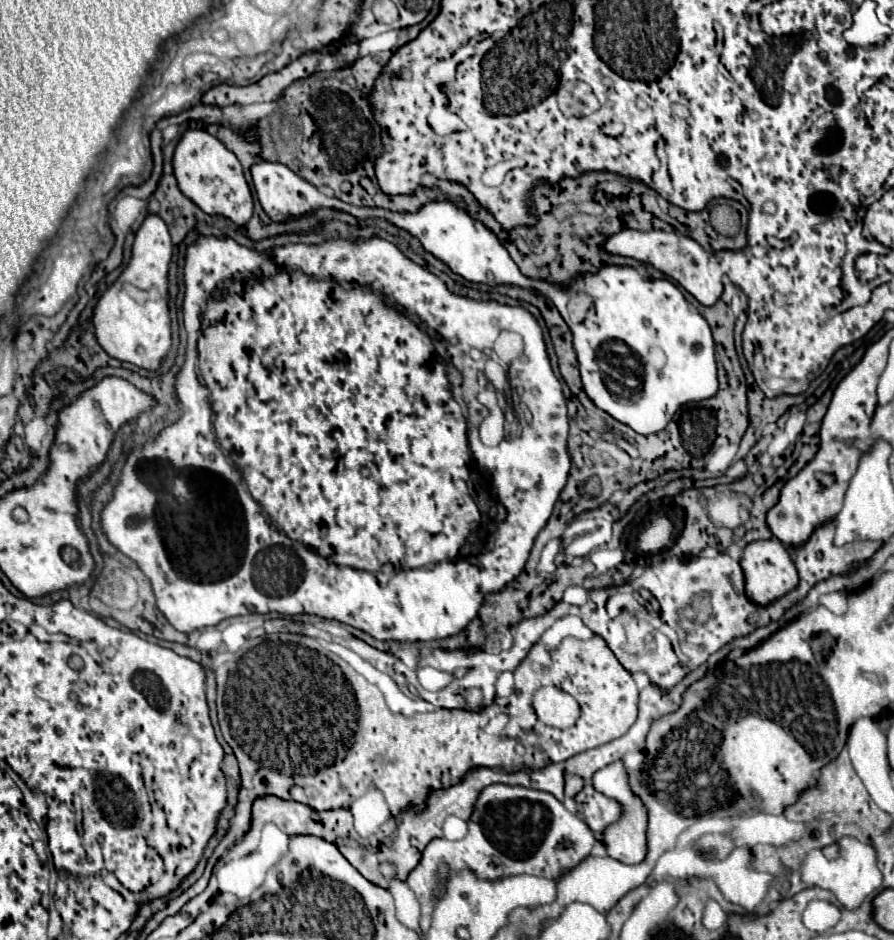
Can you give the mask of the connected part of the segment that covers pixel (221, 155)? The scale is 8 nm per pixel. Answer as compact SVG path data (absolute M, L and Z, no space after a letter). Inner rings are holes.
M187 130L175 148L173 168L179 190L191 202L195 202L205 214L225 216L237 226L245 226L249 222L253 196L243 176L243 168L237 156L233 156L233 152L229 152L217 138L209 136L203 130ZM217 200L219 200L219 208L217 208Z

